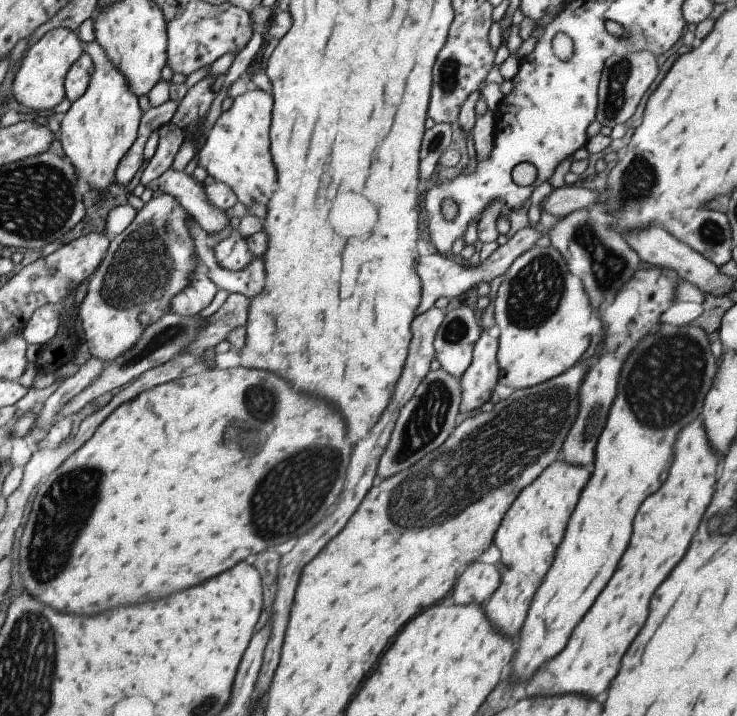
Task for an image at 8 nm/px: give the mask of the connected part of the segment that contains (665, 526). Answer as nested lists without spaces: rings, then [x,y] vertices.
[[[695,418],[681,428],[673,442],[673,462],[661,488],[643,500],[635,518],[633,532],[617,570],[601,590],[583,620],[573,628],[567,646],[537,669],[527,684],[527,696],[585,694],[597,696],[617,675],[619,660],[631,640],[641,630],[647,616],[647,602],[653,590],[665,580],[669,570],[685,554],[689,540],[709,504],[719,471],[721,456],[714,453],[702,420]]]

